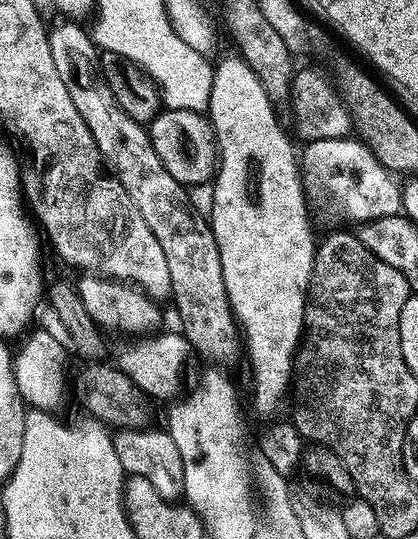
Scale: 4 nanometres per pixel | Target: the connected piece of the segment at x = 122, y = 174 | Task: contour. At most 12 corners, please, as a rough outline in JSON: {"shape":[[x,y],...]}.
{"shape":[[80,23],[55,70],[151,226],[198,357],[243,352],[213,225],[115,102]]}

